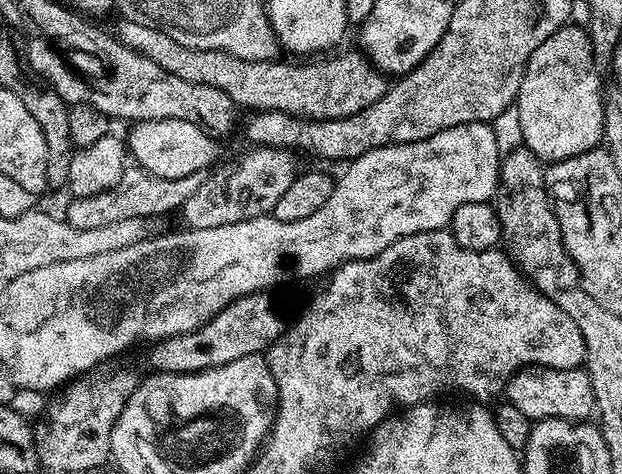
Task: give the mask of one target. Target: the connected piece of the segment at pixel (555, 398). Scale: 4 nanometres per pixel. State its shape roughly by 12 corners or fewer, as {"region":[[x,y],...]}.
{"region":[[521,368],[506,398],[533,420],[583,422],[596,409],[587,369]]}

